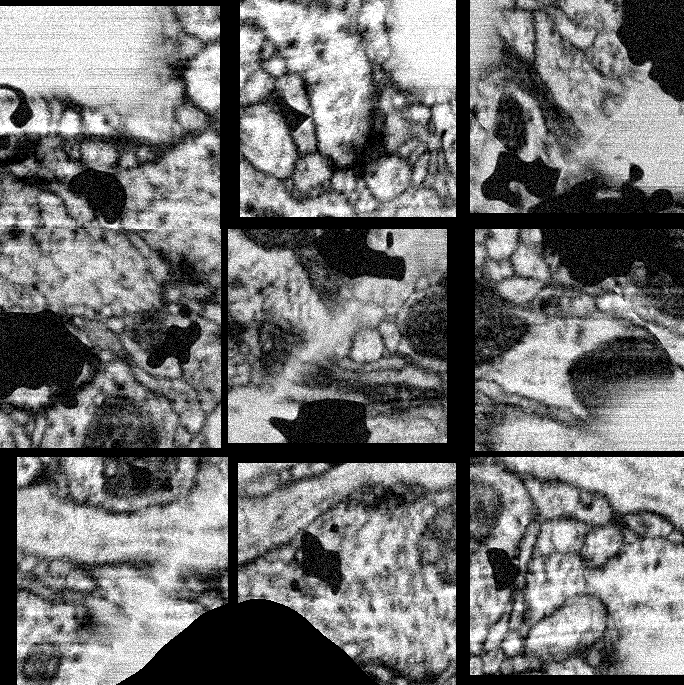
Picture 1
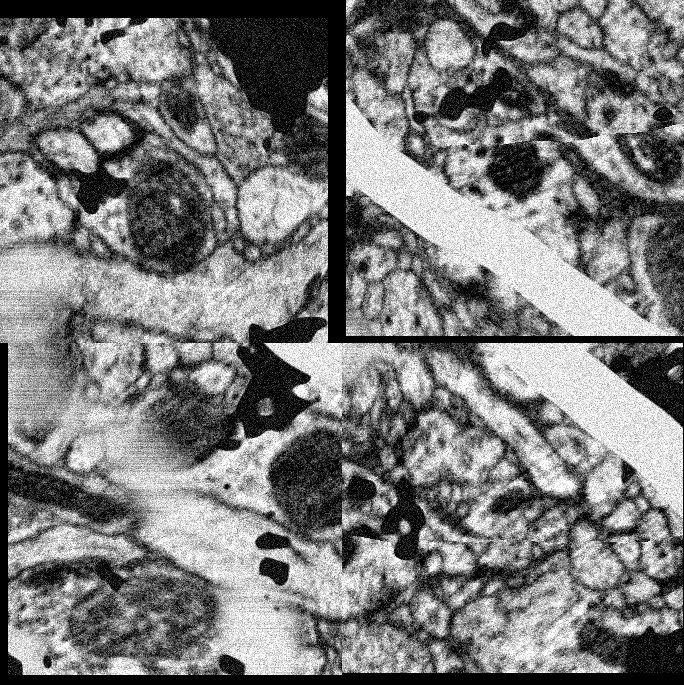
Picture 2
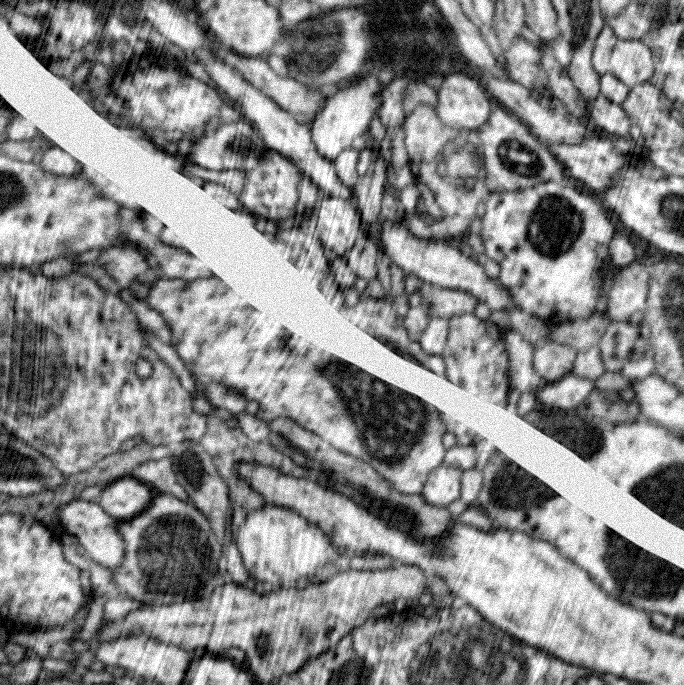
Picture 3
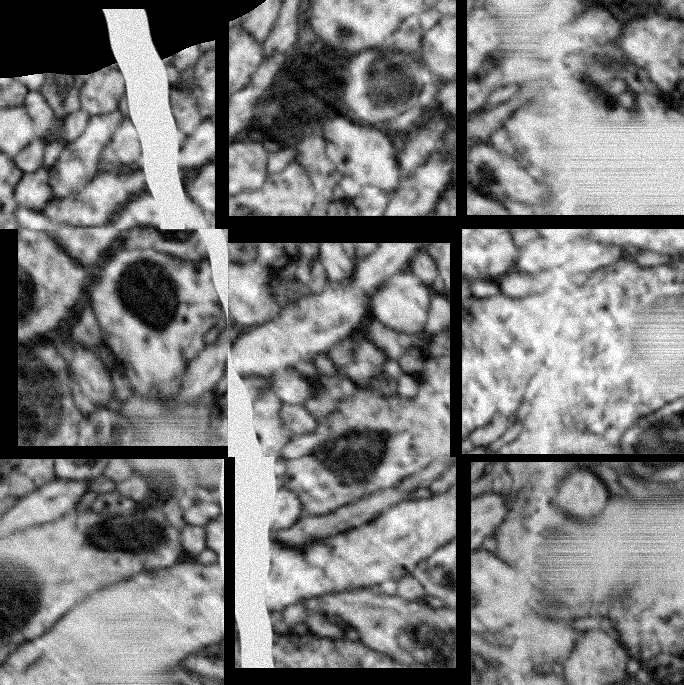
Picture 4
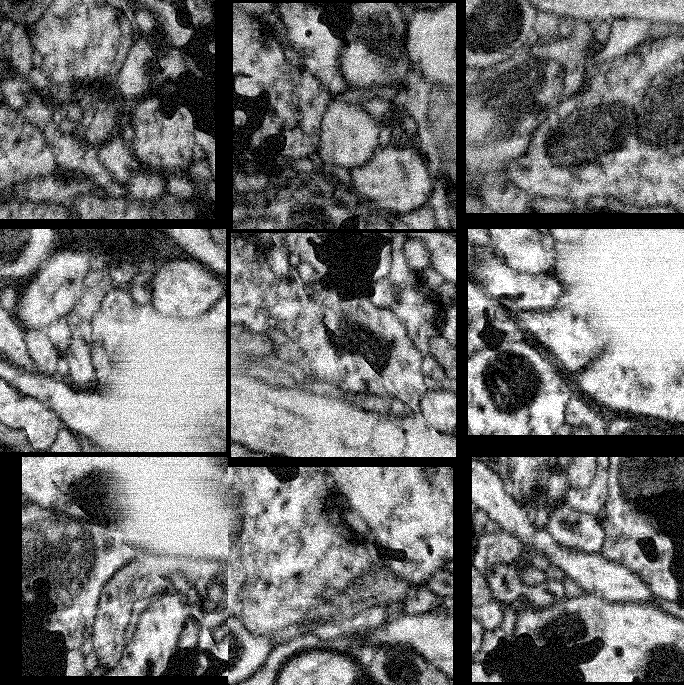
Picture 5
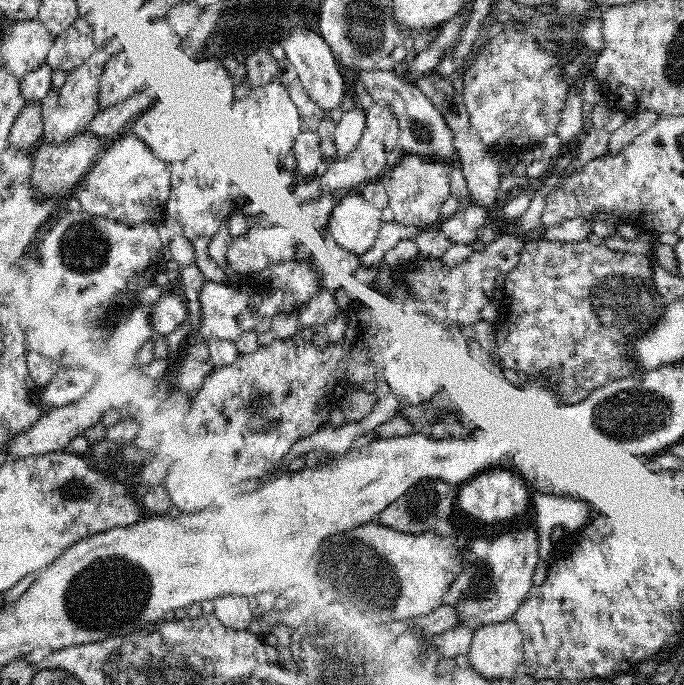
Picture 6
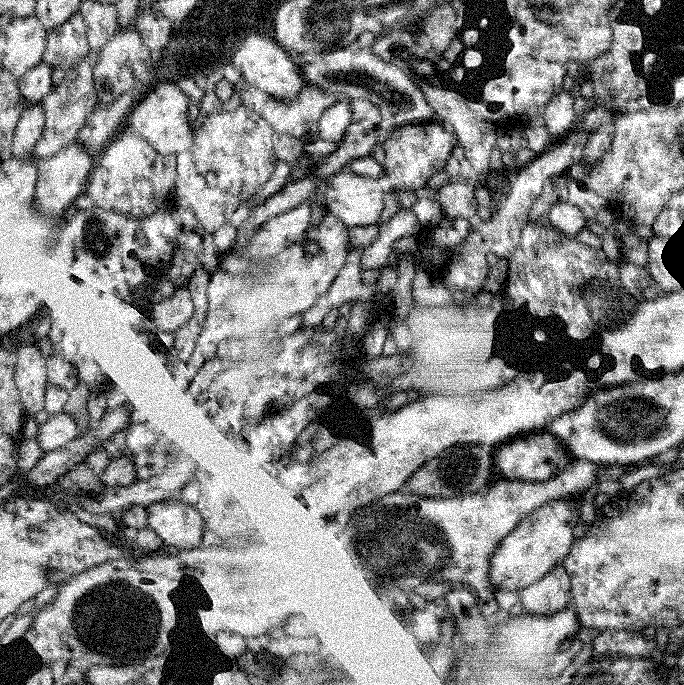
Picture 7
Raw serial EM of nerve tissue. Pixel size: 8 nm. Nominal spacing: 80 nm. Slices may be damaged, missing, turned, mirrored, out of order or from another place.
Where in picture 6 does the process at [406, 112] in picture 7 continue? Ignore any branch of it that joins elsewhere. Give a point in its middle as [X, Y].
[422, 129]

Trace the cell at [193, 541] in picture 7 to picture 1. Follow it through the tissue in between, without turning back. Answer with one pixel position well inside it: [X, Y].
[366, 347]

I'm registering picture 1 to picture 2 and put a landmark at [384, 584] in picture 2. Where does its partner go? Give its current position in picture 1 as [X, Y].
[15, 135]

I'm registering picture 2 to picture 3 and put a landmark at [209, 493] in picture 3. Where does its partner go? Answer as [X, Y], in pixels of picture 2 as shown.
[203, 146]

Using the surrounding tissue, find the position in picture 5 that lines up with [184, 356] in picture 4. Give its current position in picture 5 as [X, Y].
[493, 466]

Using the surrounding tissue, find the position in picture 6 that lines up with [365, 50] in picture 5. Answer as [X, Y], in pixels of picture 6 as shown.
[476, 575]

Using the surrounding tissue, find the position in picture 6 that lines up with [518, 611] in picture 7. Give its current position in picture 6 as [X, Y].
[469, 660]

